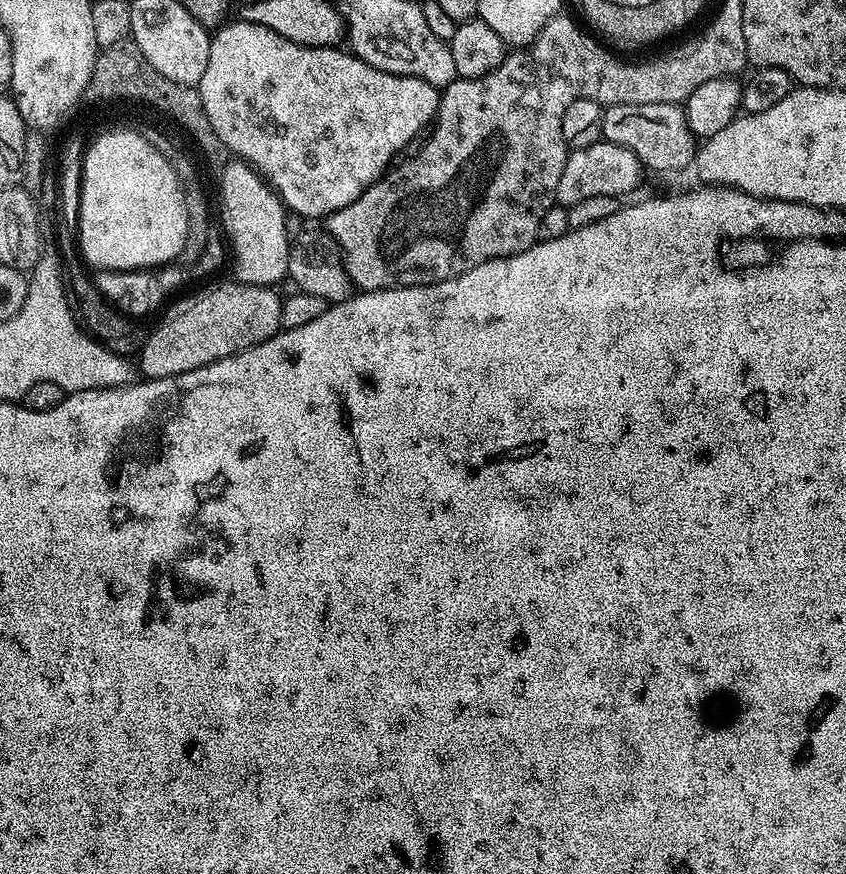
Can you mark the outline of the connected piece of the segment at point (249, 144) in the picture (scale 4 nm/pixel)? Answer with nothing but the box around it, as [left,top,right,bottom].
[198,18,441,218]

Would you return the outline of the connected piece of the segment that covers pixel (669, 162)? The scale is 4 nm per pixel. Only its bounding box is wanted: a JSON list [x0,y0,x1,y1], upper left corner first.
[602,104,698,172]

